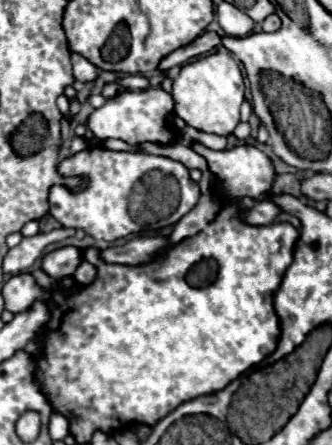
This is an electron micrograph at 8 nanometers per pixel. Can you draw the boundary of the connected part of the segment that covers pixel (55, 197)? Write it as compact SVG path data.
M88 147L74 157L64 159L58 165L58 173L62 177L84 177L86 185L82 191L72 191L66 185L54 185L50 189L50 215L60 221L62 227L82 229L88 237L96 241L118 241L132 233L142 233L144 229L164 229L178 223L198 201L200 189L198 183L192 181L190 169L180 161L158 155L144 153L128 153L128 151L112 151L104 147Z

